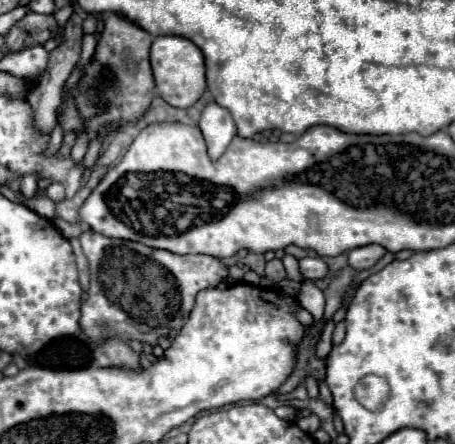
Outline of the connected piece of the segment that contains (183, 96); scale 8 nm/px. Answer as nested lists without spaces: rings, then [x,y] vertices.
[[[157,36],[151,46],[151,66],[159,94],[171,106],[177,108],[193,106],[207,88],[203,54],[191,40],[183,36]]]

